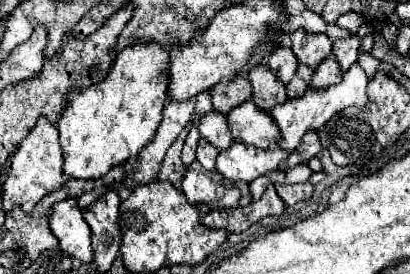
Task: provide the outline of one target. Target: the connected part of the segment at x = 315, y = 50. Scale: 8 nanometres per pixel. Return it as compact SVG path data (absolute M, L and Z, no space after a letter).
M303 28L295 30L291 34L291 40L293 40L291 50L297 56L297 60L311 68L315 68L321 60L325 60L331 54L331 46L333 46L327 34L313 34Z

